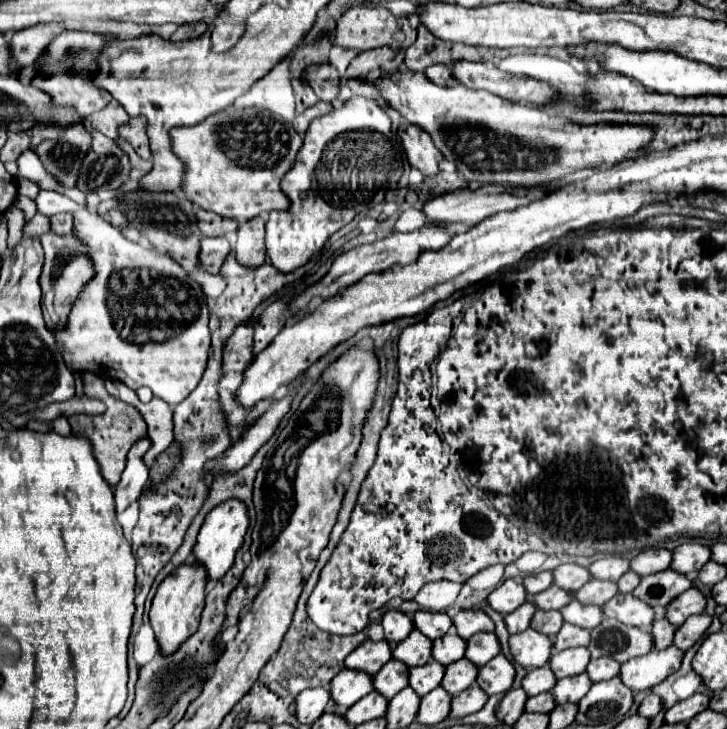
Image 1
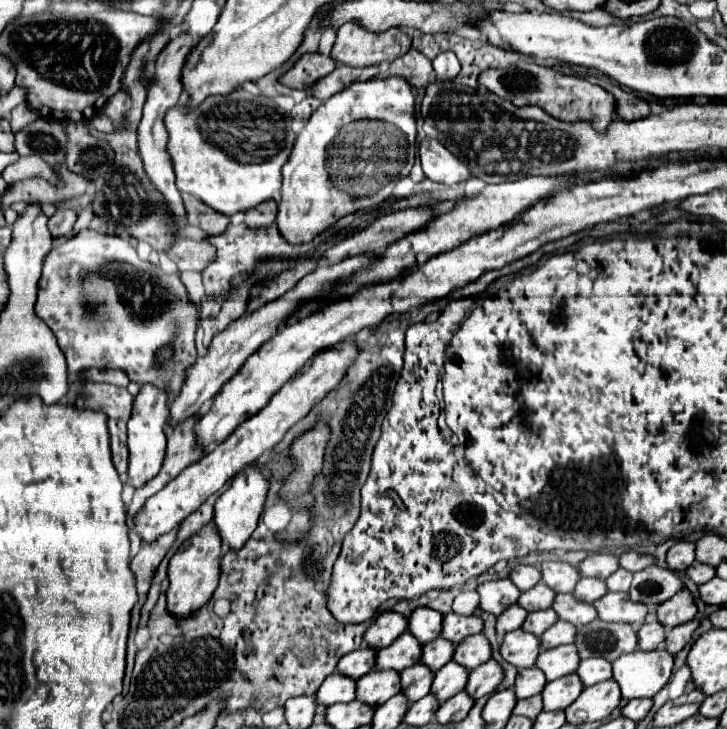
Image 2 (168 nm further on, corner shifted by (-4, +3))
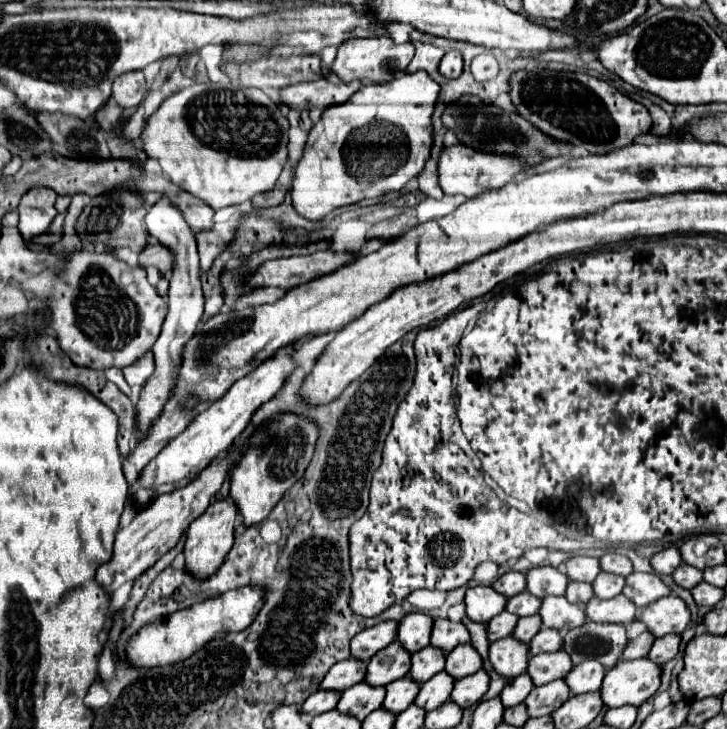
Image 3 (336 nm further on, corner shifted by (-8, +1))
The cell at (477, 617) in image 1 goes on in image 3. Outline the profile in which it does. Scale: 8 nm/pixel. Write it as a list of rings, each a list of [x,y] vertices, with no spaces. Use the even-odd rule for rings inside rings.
[[[435,619],[431,629],[431,645],[449,653],[457,645],[469,643],[469,631],[463,623],[453,623],[449,619]]]

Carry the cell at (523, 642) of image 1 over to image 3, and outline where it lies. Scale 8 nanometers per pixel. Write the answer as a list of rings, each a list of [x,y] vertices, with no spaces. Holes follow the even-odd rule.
[[[513,637],[499,639],[489,645],[489,661],[495,673],[513,679],[525,673],[525,665],[529,663],[529,647],[521,641],[513,641]]]

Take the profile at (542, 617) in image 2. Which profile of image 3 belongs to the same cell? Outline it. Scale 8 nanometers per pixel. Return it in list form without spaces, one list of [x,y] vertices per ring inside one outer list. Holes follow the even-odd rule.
[[[537,615],[521,617],[513,629],[513,637],[523,643],[529,643],[539,629],[541,629],[541,617],[537,617]]]

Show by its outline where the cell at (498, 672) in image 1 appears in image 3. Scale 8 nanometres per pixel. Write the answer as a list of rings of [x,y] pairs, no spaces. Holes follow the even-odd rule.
[[[479,669],[473,675],[457,679],[449,699],[453,703],[457,703],[461,709],[467,709],[467,707],[479,703],[481,697],[487,693],[487,689],[489,689],[489,675],[483,669]]]

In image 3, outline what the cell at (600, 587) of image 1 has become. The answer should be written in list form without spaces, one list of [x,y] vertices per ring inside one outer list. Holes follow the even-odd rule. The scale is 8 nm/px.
[[[569,583],[565,597],[569,599],[569,603],[575,605],[585,605],[585,601],[589,601],[589,597],[593,597],[593,587],[591,583]]]

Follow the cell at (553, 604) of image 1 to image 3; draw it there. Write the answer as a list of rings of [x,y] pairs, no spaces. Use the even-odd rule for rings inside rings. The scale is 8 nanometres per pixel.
[[[525,591],[507,599],[507,605],[505,605],[505,609],[509,609],[509,613],[513,613],[517,617],[535,615],[539,607],[541,607],[541,601],[537,601],[537,597],[533,597],[531,593],[525,593]]]

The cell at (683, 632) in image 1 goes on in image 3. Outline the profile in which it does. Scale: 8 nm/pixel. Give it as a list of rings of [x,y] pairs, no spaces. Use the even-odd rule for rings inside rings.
[[[665,635],[653,641],[647,657],[657,665],[665,665],[669,659],[677,655],[677,651],[679,651],[679,635]]]

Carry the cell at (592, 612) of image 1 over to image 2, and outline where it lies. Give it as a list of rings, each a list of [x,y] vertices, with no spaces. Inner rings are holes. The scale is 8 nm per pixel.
[[[557,595],[551,607],[559,615],[559,619],[575,623],[577,627],[583,627],[585,623],[591,623],[593,619],[597,619],[595,607],[591,603],[577,601],[573,595]]]

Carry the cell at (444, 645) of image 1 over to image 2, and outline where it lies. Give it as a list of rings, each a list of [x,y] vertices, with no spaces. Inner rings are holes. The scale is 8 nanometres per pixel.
[[[437,637],[435,641],[423,645],[423,663],[427,667],[431,667],[433,671],[441,669],[445,663],[449,663],[455,655],[455,643],[443,639],[443,637]]]

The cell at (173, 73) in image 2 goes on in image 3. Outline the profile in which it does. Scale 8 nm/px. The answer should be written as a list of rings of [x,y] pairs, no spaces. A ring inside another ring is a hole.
[[[161,199],[157,201],[145,217],[149,235],[157,239],[157,243],[161,243],[163,247],[167,247],[173,253],[173,277],[169,283],[169,313],[165,317],[161,335],[157,339],[157,343],[153,345],[153,353],[155,353],[155,373],[151,375],[151,379],[147,381],[147,385],[141,389],[141,397],[137,403],[137,429],[139,435],[145,433],[145,425],[149,425],[149,421],[153,421],[153,417],[157,417],[157,413],[163,411],[165,401],[169,401],[169,391],[173,389],[173,377],[177,373],[177,363],[181,357],[181,345],[185,345],[185,341],[189,341],[189,337],[193,337],[195,327],[203,315],[203,293],[201,293],[201,271],[199,271],[199,255],[197,255],[197,245],[195,245],[195,233],[191,231],[191,227],[185,223],[183,215],[179,209],[175,209],[169,199]]]

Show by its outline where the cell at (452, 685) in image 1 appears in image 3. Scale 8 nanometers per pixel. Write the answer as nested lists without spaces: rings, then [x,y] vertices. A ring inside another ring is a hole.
[[[441,671],[429,681],[425,681],[425,685],[421,685],[413,703],[423,707],[425,711],[433,711],[449,699],[451,691],[453,691],[453,679],[445,671]]]

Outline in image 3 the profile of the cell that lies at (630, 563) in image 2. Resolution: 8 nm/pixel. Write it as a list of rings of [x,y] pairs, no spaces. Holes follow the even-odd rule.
[[[605,553],[599,559],[599,565],[601,565],[601,571],[621,575],[621,577],[627,577],[633,571],[631,561],[627,557],[623,557],[623,555],[617,555],[617,553]]]

